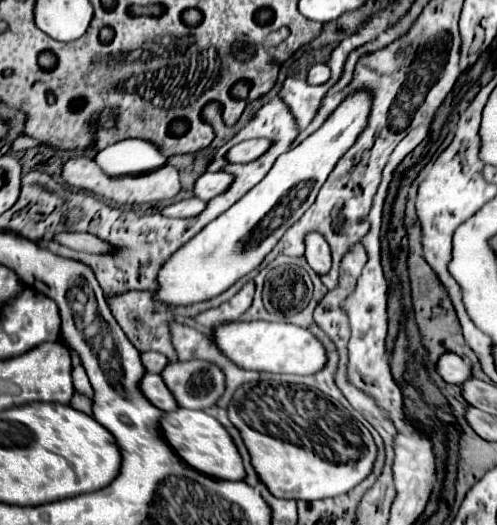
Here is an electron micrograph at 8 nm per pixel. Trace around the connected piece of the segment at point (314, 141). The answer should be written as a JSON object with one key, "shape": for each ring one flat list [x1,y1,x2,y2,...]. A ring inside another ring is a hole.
{"shape":[[368,91,352,93,316,133,306,137,298,147,280,155,268,175,254,189,250,189,212,223,208,223,198,235,194,235,194,239,172,253,166,265,162,265,158,271,158,289,154,293,154,301,160,301,164,307,202,303,218,297,240,277,254,271,274,249,286,229,292,227,314,203,318,189,324,185,338,157,342,157,342,153,354,145,358,133,366,127,370,99,372,97],[282,197,284,211,280,207]]}

